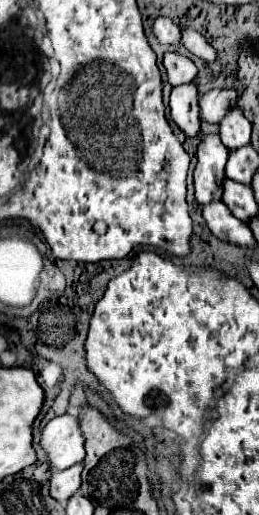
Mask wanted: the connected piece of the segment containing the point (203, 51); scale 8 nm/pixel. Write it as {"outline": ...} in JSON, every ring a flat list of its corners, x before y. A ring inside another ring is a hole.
{"outline":[[183,29,183,47,189,49,193,55,201,57,205,63,213,63,217,59,217,51,193,29]]}

